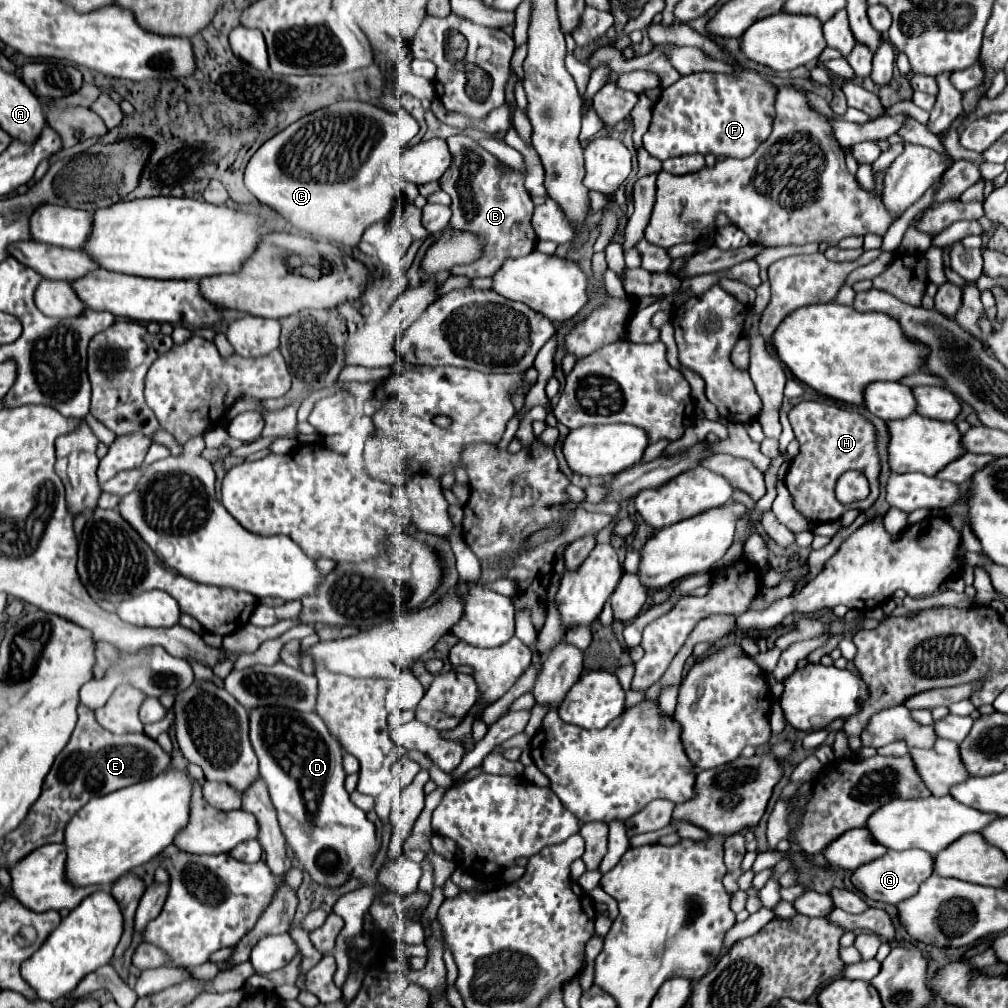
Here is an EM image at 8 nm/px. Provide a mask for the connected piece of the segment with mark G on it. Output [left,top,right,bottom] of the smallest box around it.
[851,849,933,905]

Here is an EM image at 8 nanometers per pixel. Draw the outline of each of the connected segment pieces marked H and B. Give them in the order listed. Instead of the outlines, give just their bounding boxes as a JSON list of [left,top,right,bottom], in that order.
[[785,401,879,523],[439,133,537,277]]

